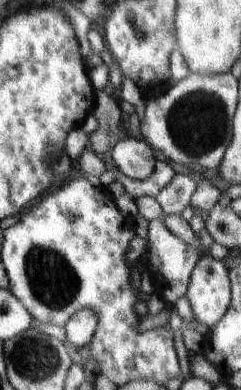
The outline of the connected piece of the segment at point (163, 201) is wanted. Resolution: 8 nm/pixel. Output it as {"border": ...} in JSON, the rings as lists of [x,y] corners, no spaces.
{"border":[[[175,174],[171,183],[154,197],[162,207],[162,213],[181,216],[183,209],[190,205],[196,185],[196,181],[187,174]]]}

